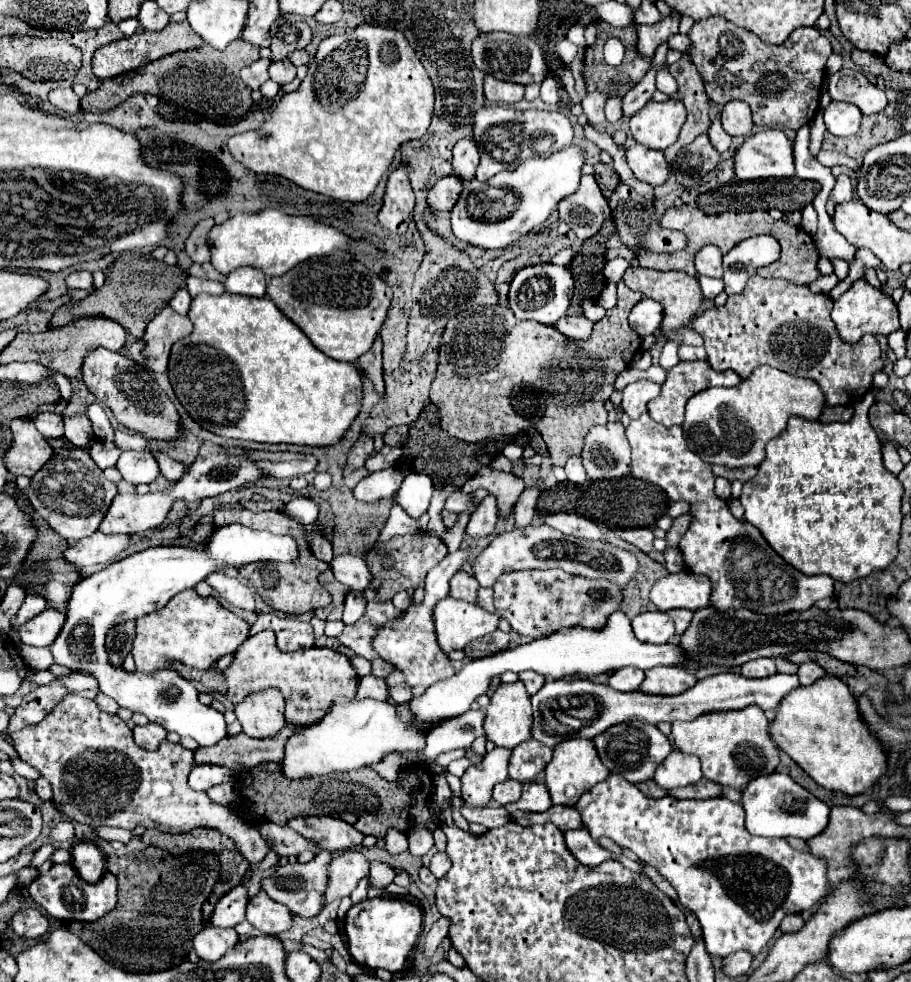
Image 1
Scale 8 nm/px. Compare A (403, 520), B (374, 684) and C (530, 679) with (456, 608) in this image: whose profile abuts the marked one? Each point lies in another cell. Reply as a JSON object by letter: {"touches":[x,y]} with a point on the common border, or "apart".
{"A":"apart","B":"apart","C":"apart"}

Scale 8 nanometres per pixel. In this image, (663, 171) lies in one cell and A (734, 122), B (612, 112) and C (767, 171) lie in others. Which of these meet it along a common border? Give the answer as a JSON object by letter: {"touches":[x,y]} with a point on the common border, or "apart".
{"A":"apart","B":"apart","C":"apart"}

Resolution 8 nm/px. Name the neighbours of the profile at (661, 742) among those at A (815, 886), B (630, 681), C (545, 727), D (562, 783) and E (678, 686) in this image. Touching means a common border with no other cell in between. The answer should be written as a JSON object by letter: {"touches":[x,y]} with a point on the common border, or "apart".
{"A":{"touches":[624,778]},"B":"apart","C":{"touches":[625,722]},"D":{"touches":[599,757]},"E":"apart"}

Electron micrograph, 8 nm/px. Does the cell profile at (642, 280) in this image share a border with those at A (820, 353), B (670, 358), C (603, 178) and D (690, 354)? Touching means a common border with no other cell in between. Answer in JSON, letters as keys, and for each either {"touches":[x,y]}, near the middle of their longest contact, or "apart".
{"A":{"touches":[697,331]},"B":{"touches":[672,340]},"C":"apart","D":{"touches":[691,345]}}

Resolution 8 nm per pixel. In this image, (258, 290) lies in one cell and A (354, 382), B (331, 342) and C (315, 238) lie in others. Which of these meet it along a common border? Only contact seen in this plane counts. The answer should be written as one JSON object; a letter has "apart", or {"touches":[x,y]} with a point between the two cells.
{"A":{"touches":[244,295]},"B":{"touches":[266,287]},"C":{"touches":[251,267]}}

